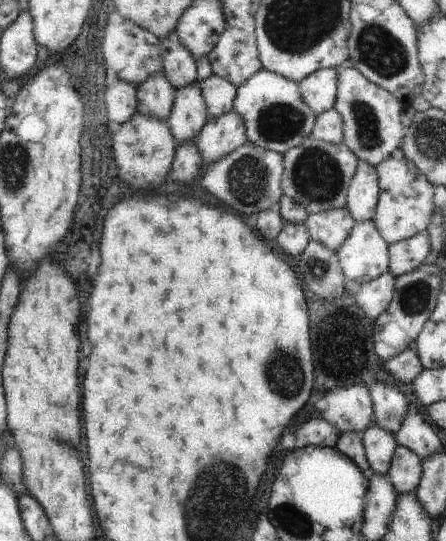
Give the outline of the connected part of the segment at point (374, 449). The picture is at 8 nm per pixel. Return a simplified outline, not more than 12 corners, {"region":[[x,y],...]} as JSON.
{"region":[[376,422],[362,430],[370,473],[387,475],[399,446]]}

